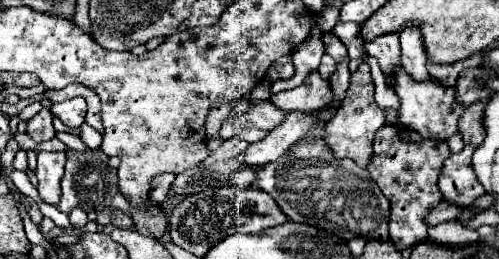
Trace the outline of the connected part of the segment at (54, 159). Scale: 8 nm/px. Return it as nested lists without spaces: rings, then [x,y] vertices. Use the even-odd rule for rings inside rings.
[[[48,151],[38,153],[38,167],[36,167],[38,193],[40,199],[48,205],[58,205],[60,201],[62,193],[60,179],[64,175],[64,165],[66,165],[64,153],[48,153]]]

